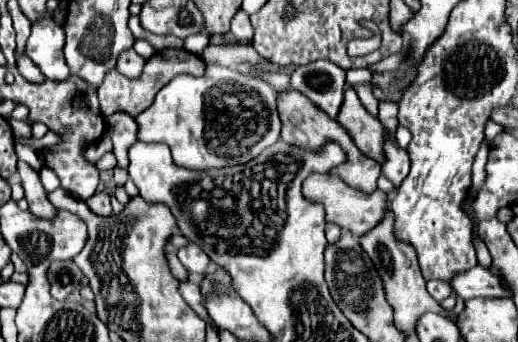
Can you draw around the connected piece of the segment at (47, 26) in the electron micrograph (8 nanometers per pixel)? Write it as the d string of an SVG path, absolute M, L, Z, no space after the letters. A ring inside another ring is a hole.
M47 18L31 26L31 36L27 40L25 52L39 66L45 78L65 82L71 74L63 58L63 44L65 44L63 26Z

